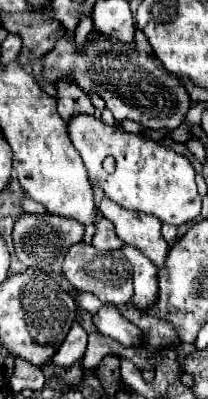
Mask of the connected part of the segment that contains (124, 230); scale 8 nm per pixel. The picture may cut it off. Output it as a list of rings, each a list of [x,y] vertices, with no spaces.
[[[104,197],[98,205],[98,209],[102,211],[102,215],[106,219],[110,219],[114,223],[116,235],[128,243],[138,247],[140,251],[144,251],[144,255],[148,255],[148,259],[152,259],[152,263],[156,263],[156,267],[164,267],[164,259],[168,253],[168,243],[164,241],[164,237],[160,235],[160,219],[156,219],[154,215],[144,215],[144,213],[136,213],[136,211],[128,211],[120,205],[116,205],[114,201],[110,201],[108,197]]]

